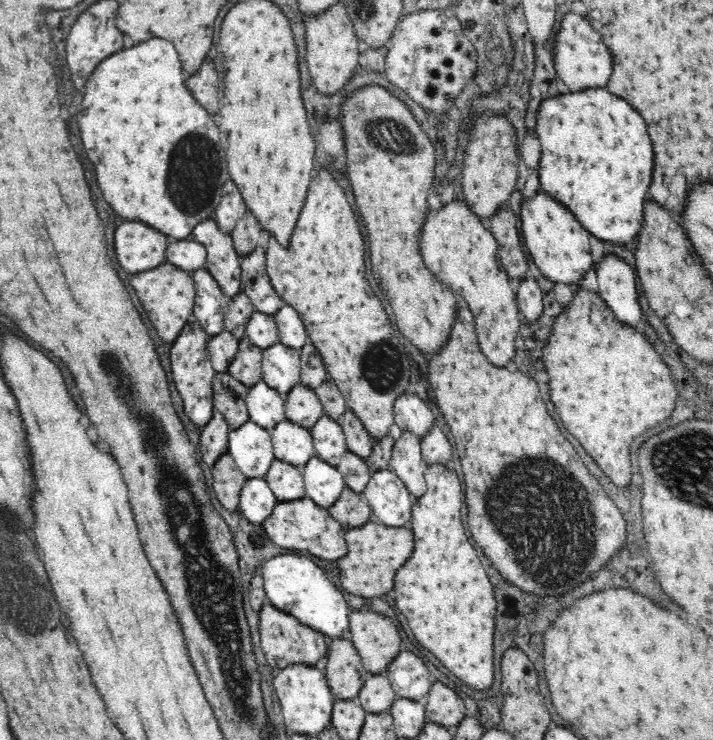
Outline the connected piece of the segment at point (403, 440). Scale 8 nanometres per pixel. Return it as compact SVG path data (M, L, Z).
M394 431L395 442L389 462L389 470L397 474L410 491L412 499L426 494L425 468L421 442L411 432Z

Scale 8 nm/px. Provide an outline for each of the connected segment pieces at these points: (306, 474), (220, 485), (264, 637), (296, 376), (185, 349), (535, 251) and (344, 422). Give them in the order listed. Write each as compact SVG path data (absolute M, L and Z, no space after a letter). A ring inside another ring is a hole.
M316 455L306 462L302 469L305 496L322 508L330 508L346 488L345 481L337 467L326 464Z
M228 452L222 454L214 462L212 468L212 477L214 482L212 486L218 500L230 511L239 510L239 496L246 477L242 475L233 456Z
M265 604L260 612L260 640L267 664L274 670L286 668L290 664L315 665L328 654L328 638L321 632L308 628L290 613L282 612L271 604Z
M278 342L271 348L263 349L261 368L264 382L268 387L276 390L276 392L284 399L286 394L288 394L296 384L301 383L301 352L288 348L286 345Z
M191 319L182 328L182 332L173 341L170 350L170 363L174 384L182 396L184 412L197 426L210 422L213 409L213 380L217 376L207 354L207 340L210 335L195 319Z
M539 190L532 198L520 203L522 236L528 252L540 272L552 282L564 284L580 283L586 271L594 268L590 253L590 233L566 207L550 195Z
M348 408L347 412L338 418L337 423L345 434L347 450L360 458L368 458L373 449L374 439L364 428L363 422L352 413L352 409Z

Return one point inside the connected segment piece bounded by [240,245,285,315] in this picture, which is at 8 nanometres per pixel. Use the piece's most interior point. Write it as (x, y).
(255, 282)

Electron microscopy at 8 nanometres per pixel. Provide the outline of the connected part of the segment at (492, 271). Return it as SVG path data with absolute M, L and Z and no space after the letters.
M456 198L453 201L446 202L440 210L430 210L426 216L426 224L422 226L422 258L426 268L438 276L440 282L444 282L452 292L460 294L466 304L470 306L475 318L475 329L480 342L480 349L484 356L496 366L506 366L514 358L517 358L516 349L520 343L520 311L517 305L516 293L510 287L510 280L503 264L499 259L498 243L490 230L486 229L480 217L472 212L472 209L465 203Z

